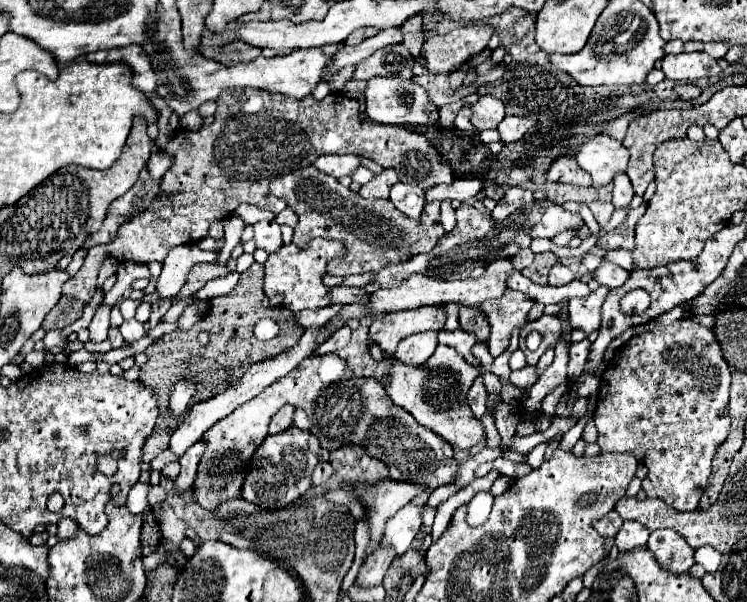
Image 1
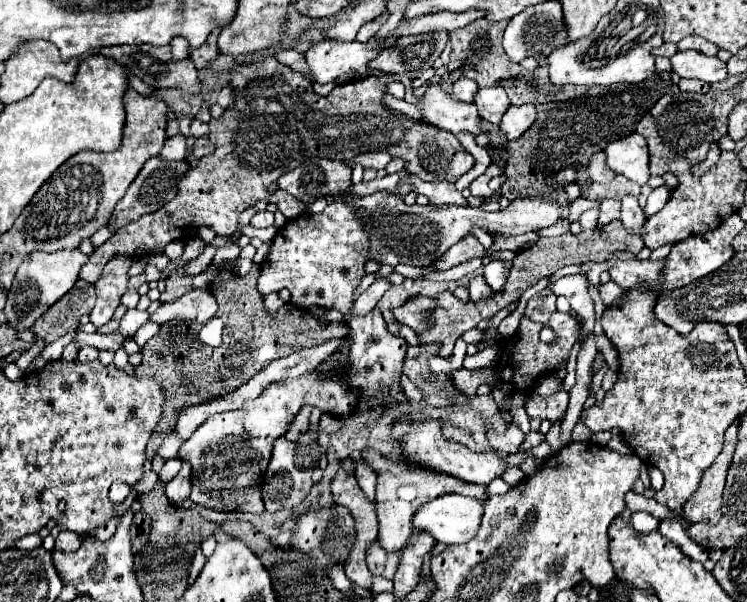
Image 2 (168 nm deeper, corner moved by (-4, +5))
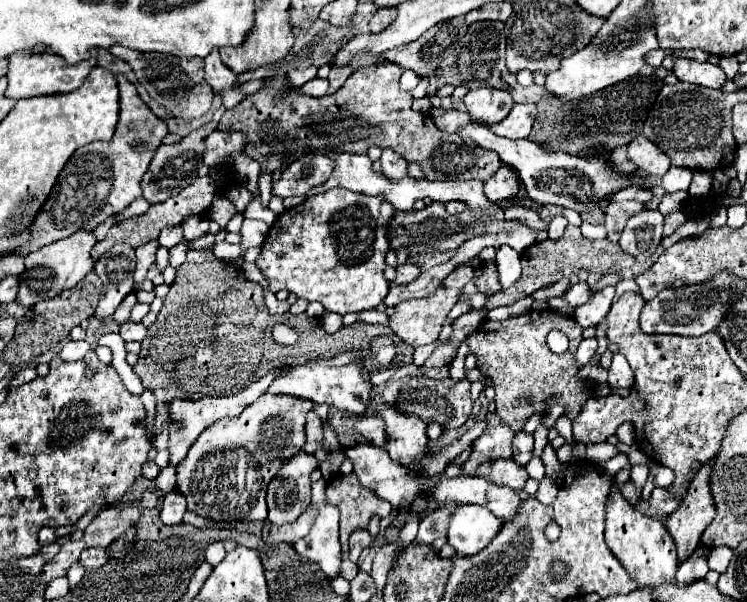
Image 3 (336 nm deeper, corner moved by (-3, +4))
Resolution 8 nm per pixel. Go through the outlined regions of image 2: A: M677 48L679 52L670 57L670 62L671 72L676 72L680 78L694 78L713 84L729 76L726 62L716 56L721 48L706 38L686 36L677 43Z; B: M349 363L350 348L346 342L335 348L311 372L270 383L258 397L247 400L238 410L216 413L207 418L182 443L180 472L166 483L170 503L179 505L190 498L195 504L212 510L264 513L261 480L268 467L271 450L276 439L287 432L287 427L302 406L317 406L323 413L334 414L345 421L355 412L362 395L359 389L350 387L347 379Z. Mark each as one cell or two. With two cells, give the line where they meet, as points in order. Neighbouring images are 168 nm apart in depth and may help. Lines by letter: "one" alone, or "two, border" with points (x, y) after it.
A: two, border (679, 51), (692, 48), (707, 55), (715, 56)
B: two, border (181, 459), (185, 459), (191, 467), (189, 497)

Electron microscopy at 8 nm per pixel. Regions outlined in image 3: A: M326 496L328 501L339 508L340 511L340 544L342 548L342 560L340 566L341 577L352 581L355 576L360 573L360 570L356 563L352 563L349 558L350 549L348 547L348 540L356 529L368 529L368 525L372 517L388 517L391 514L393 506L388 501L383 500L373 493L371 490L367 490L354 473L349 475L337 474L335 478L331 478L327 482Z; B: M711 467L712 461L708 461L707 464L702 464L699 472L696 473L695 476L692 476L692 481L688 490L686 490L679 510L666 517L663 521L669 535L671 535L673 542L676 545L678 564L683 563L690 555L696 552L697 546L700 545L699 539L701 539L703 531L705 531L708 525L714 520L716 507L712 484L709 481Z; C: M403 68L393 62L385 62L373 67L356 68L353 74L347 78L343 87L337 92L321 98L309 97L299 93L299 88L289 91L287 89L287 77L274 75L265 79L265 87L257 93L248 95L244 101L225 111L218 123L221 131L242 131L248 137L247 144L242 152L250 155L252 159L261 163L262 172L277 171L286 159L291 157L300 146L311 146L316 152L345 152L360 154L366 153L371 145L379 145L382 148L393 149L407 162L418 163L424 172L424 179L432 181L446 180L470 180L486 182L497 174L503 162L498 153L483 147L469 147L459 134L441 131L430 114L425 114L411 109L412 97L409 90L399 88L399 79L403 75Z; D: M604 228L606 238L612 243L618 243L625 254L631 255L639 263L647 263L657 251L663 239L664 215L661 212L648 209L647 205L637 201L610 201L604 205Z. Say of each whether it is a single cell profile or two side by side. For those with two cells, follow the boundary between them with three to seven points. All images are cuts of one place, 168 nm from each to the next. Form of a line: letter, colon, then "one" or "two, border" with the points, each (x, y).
A: one
B: one
C: one
D: two, border (647, 207), (626, 222), (618, 242)

